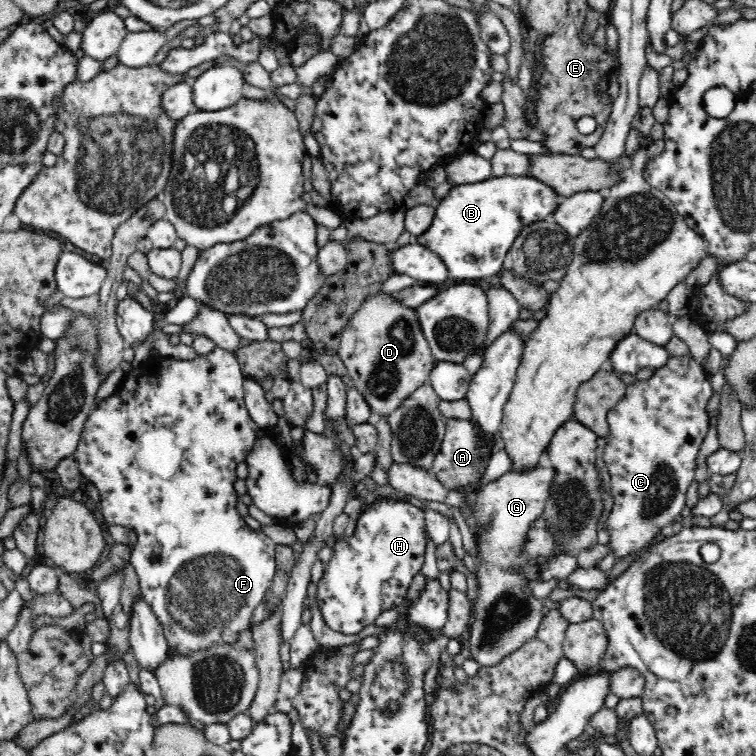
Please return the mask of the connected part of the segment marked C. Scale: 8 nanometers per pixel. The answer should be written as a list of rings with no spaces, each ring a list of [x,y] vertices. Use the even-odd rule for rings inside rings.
[[[689,355],[680,357],[671,357],[668,363],[663,368],[654,370],[654,374],[642,382],[636,381],[634,384],[626,385],[626,392],[624,392],[624,398],[617,402],[606,415],[606,420],[609,426],[609,433],[607,438],[607,444],[604,446],[603,459],[606,461],[610,475],[610,490],[608,494],[612,495],[614,499],[613,509],[610,513],[608,523],[608,529],[604,540],[608,547],[612,548],[612,551],[617,554],[617,558],[626,556],[634,550],[642,548],[652,537],[657,534],[668,530],[668,523],[676,518],[680,514],[681,510],[684,510],[686,502],[686,490],[690,486],[690,482],[694,479],[694,473],[698,466],[696,459],[698,458],[698,451],[706,438],[706,434],[710,432],[710,412],[708,411],[708,403],[715,394],[714,388],[708,378],[707,372],[703,367],[696,363]]]

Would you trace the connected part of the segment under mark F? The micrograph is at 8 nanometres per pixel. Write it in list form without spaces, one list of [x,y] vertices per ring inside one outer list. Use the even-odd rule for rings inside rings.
[[[216,345],[212,352],[198,355],[190,360],[154,355],[138,368],[132,368],[126,372],[124,381],[116,391],[88,415],[80,444],[73,455],[82,476],[89,479],[99,490],[101,510],[107,524],[123,526],[136,532],[137,541],[131,550],[128,563],[138,575],[141,596],[151,605],[152,611],[158,615],[169,647],[172,647],[176,653],[186,653],[187,655],[192,651],[197,651],[200,647],[238,640],[238,632],[250,629],[248,627],[250,614],[256,606],[265,600],[265,592],[270,588],[272,578],[274,578],[274,570],[276,570],[275,542],[270,540],[261,530],[248,527],[244,523],[244,518],[234,508],[236,500],[239,499],[234,491],[234,481],[238,479],[235,473],[236,467],[244,462],[244,458],[252,450],[256,435],[264,432],[264,429],[249,417],[244,405],[244,386],[243,372],[234,354],[220,346]]]

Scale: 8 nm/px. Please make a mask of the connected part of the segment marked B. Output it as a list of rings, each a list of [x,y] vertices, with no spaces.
[[[528,176],[490,177],[476,184],[452,186],[435,208],[430,228],[413,241],[440,255],[452,278],[477,283],[495,274],[500,276],[504,259],[522,229],[550,217],[561,199],[551,188]]]

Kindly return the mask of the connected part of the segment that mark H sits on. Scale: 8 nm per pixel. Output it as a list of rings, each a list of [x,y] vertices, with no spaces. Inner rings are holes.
[[[385,500],[370,507],[357,520],[354,533],[334,542],[332,557],[325,564],[322,578],[317,582],[318,606],[324,622],[330,630],[340,634],[358,634],[367,626],[374,624],[377,616],[384,610],[392,610],[406,601],[408,587],[415,572],[420,571],[424,562],[424,515],[418,509],[402,501]]]

